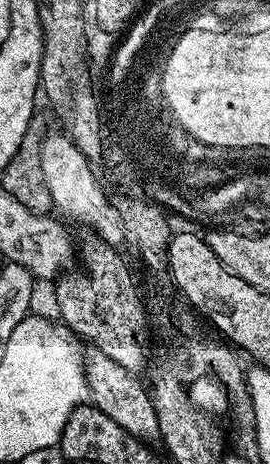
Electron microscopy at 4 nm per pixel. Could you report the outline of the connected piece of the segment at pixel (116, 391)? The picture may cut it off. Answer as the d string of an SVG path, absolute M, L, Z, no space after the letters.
M92 347L84 350L84 363L92 404L103 411L107 419L115 419L115 423L119 423L119 427L123 427L135 439L146 443L160 442L159 422L146 382L141 382L142 378L138 374L127 371L127 367L119 367L115 359Z

